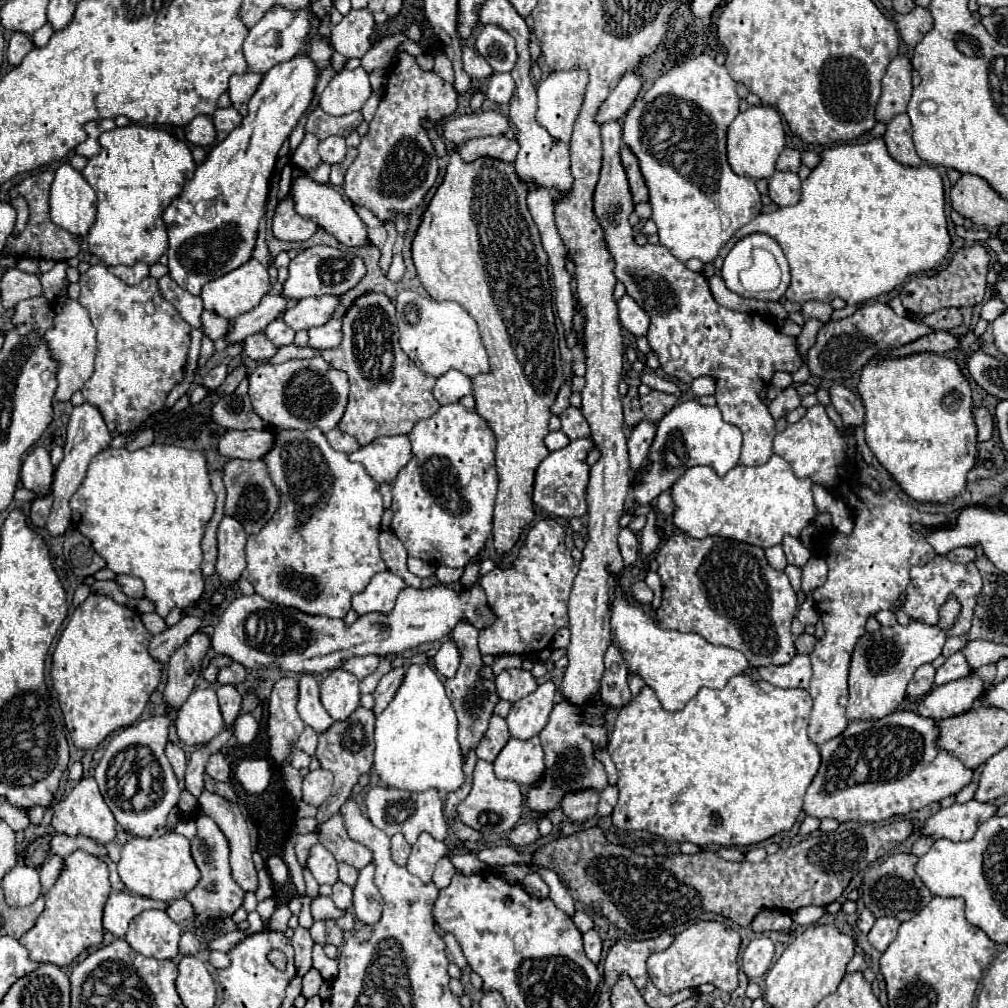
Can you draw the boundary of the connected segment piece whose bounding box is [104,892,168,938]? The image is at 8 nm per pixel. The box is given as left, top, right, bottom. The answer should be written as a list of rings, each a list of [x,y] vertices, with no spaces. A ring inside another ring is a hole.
[[[112,892],[106,906],[104,906],[104,928],[112,932],[118,938],[126,936],[128,924],[142,914],[144,910],[166,910],[168,902],[142,898],[136,894],[124,894],[124,892]]]

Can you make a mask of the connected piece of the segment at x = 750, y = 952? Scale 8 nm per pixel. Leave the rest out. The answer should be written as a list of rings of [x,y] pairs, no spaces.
[[[760,936],[756,940],[752,940],[748,944],[748,948],[744,950],[744,956],[742,956],[742,970],[744,974],[754,980],[754,978],[760,978],[766,974],[768,966],[772,964],[772,958],[774,958],[774,944],[768,936]]]

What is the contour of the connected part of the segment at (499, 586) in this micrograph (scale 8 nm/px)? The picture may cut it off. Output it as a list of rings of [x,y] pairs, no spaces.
[[[542,520],[528,530],[524,546],[510,568],[496,566],[478,578],[496,618],[486,630],[480,630],[478,646],[482,656],[538,654],[548,648],[554,634],[568,624],[568,594],[580,564],[566,548],[564,536],[564,528],[556,520]]]

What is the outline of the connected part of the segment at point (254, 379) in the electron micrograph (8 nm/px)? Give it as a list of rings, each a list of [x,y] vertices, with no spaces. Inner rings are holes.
[[[324,358],[288,360],[284,364],[262,362],[250,374],[248,396],[254,412],[264,420],[266,428],[320,428],[324,434],[338,426],[348,402],[348,378],[344,372],[332,368]]]

